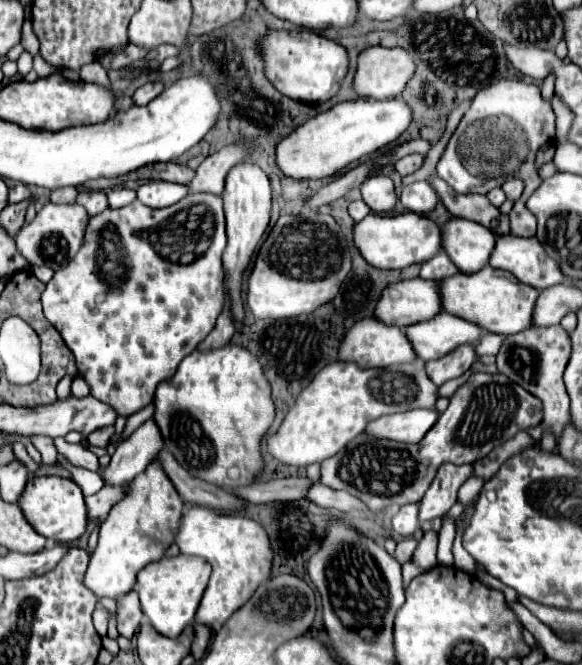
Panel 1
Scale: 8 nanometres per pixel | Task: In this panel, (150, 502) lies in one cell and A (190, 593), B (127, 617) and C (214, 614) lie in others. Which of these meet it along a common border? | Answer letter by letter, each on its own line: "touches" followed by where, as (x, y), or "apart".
A: touches (143, 567)
B: touches (125, 595)
C: touches (178, 524)

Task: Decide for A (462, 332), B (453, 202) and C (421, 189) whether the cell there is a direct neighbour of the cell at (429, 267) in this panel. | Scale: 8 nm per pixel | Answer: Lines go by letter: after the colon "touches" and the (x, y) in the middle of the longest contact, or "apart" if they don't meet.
A: apart
B: apart
C: apart

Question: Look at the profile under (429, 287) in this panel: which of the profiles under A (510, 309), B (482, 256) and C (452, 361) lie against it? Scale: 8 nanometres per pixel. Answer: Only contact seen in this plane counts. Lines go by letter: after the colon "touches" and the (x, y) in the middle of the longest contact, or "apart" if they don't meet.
A: touches (441, 295)
B: apart
C: apart

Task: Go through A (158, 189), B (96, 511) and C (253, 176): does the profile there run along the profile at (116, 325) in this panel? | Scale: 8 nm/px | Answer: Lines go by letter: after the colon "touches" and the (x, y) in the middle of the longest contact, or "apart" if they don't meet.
A: touches (161, 207)
B: apart
C: touches (225, 240)

